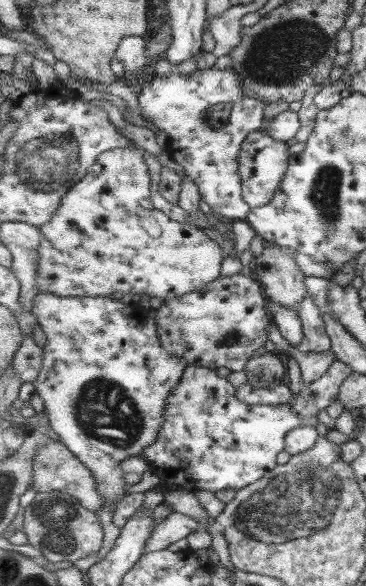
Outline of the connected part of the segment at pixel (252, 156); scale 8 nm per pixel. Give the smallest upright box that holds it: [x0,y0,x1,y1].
[239,128,293,209]

